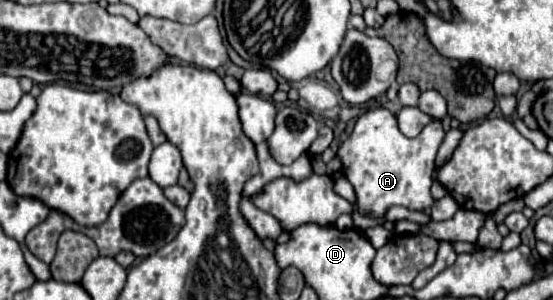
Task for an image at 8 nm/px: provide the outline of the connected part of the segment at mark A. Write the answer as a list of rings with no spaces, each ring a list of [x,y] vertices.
[[[384,107],[366,111],[358,117],[352,135],[338,149],[344,175],[356,193],[356,211],[370,219],[384,219],[386,211],[396,205],[416,211],[432,207],[434,199],[430,187],[436,171],[434,159],[444,135],[446,131],[442,129],[442,123],[432,121],[420,131],[420,135],[408,139],[398,131],[396,117]]]

